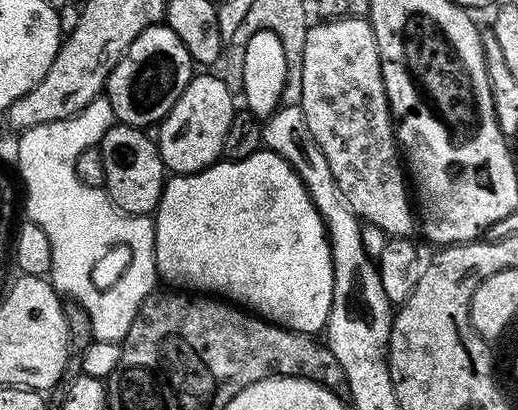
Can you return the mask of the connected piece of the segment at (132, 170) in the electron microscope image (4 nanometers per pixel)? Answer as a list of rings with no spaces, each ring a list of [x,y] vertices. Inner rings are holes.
[[[114,123],[112,128],[99,142],[103,154],[103,167],[107,170],[104,191],[108,192],[109,199],[113,201],[116,208],[123,212],[129,212],[133,216],[149,216],[156,213],[157,203],[165,189],[167,169],[161,160],[161,150],[152,139],[145,137],[146,133],[140,128],[132,128],[130,124]]]

